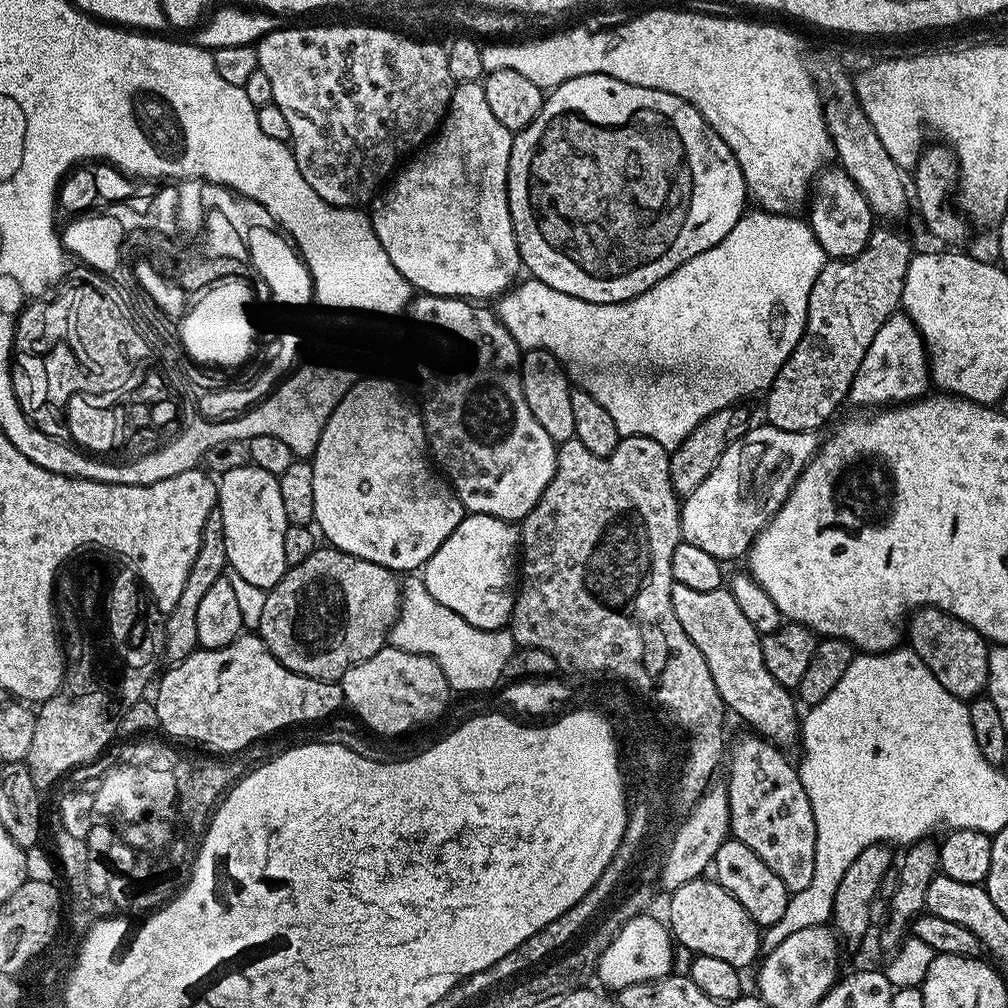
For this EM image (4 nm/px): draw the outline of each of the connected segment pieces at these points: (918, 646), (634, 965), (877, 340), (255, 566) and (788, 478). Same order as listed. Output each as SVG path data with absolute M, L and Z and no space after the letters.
M917 608L906 621L906 640L918 658L926 662L930 674L934 674L950 694L971 702L987 689L990 644L966 622L937 608Z
M652 914L634 917L621 926L620 933L601 954L595 968L595 979L600 979L613 990L638 982L661 980L673 971L672 948L674 949L674 937L663 919L655 920Z
M897 314L874 334L874 342L870 342L870 350L866 350L866 358L862 358L862 366L858 366L858 374L848 391L847 403L857 404L860 410L899 406L923 397L929 388L928 350L924 340L909 316Z
M255 466L226 470L218 476L218 511L222 514L222 530L226 530L228 568L236 571L252 588L267 590L284 577L286 565L283 554L283 538L286 521L282 510L282 490L277 477Z
M771 426L763 427L749 427L747 434L738 438L738 442L734 442L728 447L726 454L718 458L718 466L714 466L714 470L706 474L702 486L683 497L680 505L680 535L683 543L699 546L701 550L706 550L706 554L721 562L736 560L739 556L741 559L747 553L758 533L770 523L772 515L786 502L804 465L810 463L816 454L816 432L787 432Z

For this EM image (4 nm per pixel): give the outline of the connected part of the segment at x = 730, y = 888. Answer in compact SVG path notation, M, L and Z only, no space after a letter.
M735 838L724 840L722 846L718 846L718 854L714 854L711 867L714 872L716 868L716 883L721 884L740 903L742 910L746 910L757 926L767 926L782 918L790 895L788 887L782 878L778 878L778 874L774 874L774 870L770 870L770 866L766 866L766 862L762 862L762 858L758 858L758 854L754 854L754 850L750 850L750 846Z

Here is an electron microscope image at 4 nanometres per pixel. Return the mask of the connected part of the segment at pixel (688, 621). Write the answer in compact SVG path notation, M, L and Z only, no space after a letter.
M673 583L672 609L690 642L702 650L702 658L706 658L706 666L710 666L714 686L718 686L725 709L731 715L733 712L741 716L753 733L772 741L781 750L788 750L795 740L797 743L802 736L802 720L798 712L796 716L797 701L793 693L774 682L770 670L766 670L766 662L762 662L762 637L750 626L727 587L699 592Z

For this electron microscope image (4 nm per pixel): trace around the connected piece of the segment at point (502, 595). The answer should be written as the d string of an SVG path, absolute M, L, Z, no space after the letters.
M477 512L465 514L454 534L424 564L422 579L426 590L446 610L454 610L454 614L466 618L475 628L498 630L512 619L521 552L522 532L513 521Z

